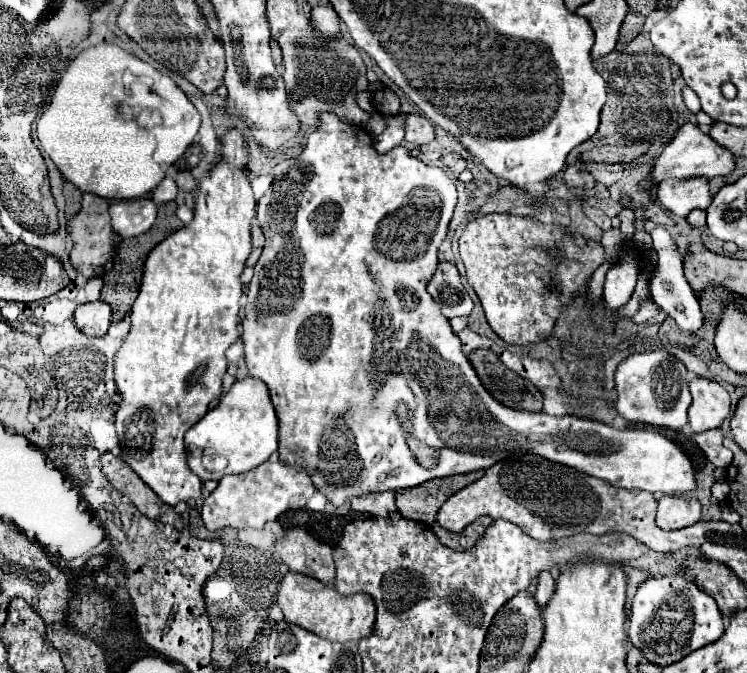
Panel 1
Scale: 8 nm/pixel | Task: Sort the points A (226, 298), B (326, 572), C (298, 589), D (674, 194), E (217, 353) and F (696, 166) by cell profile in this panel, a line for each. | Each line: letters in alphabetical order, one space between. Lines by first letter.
A E
B
C
D
F

